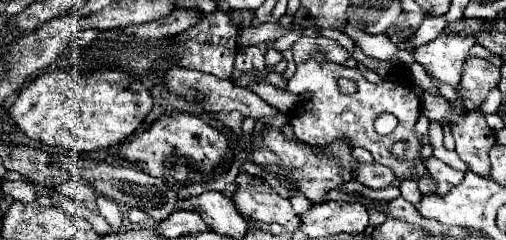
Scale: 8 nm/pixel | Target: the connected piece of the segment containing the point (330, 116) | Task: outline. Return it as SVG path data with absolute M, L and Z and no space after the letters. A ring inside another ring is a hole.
M313 59L299 63L295 75L289 79L287 83L287 91L301 95L305 91L311 93L309 101L297 103L297 107L291 111L289 115L289 125L295 129L295 137L299 141L305 141L309 145L319 145L319 147L327 147L327 143L339 139L339 137L349 137L353 141L355 147L365 147L367 151L371 151L371 155L375 157L377 163L383 163L387 167L391 167L397 173L397 179L405 177L407 173L413 175L413 179L417 181L417 173L415 173L415 161L413 159L421 159L419 151L421 151L421 141L415 135L415 121L420 115L419 98L411 91L409 80L396 77L395 72L383 79L379 84L375 84L379 89L375 89L375 85L369 82L363 76L362 72L356 67L343 67L337 63L317 63ZM337 77L349 77L353 79L359 89L353 95L343 95L337 87ZM379 113L393 113L399 119L399 125L395 127L395 131L391 135L383 135L379 137L373 129L373 121L377 119ZM403 141L407 145L403 159L395 159L391 153L391 147L395 143Z

